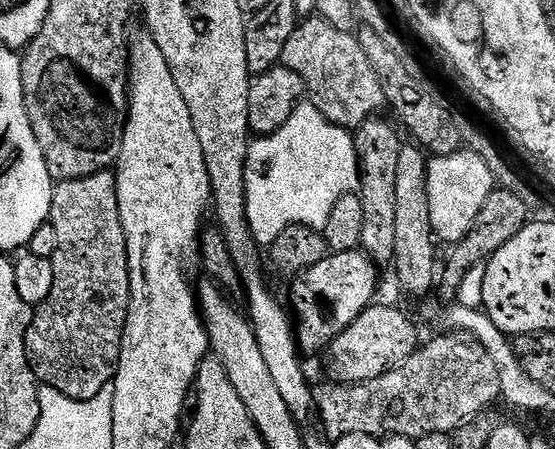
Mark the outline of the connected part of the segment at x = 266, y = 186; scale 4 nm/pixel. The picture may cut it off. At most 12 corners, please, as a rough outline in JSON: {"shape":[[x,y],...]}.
{"shape":[[302,101],[249,143],[258,247],[322,231],[359,186],[353,134]]}

